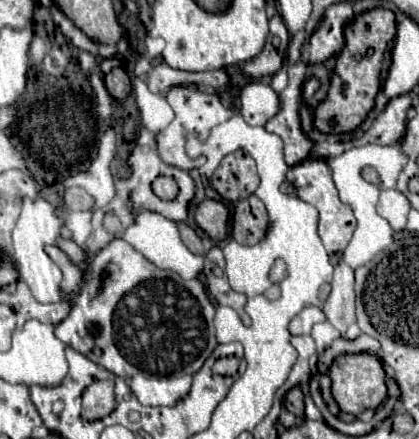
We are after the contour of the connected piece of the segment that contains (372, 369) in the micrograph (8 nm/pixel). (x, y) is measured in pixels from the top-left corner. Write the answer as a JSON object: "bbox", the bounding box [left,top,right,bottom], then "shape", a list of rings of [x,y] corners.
{"bbox":[329,353,385,415],"shape":[[[357,353],[357,355],[339,355],[333,365],[329,367],[329,377],[333,381],[331,393],[339,405],[341,411],[351,415],[361,415],[365,409],[377,409],[385,397],[385,371],[377,355],[371,353]]]}

